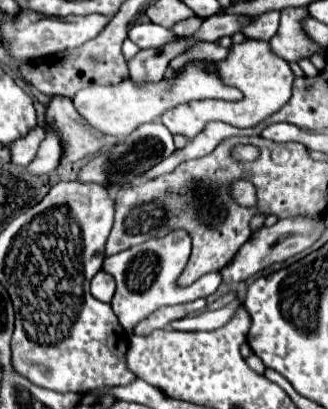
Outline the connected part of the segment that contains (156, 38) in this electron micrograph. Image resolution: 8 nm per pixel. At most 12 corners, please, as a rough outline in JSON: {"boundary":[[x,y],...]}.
{"boundary":[[136,23],[128,37],[140,47],[162,47],[174,41],[166,27]]}

